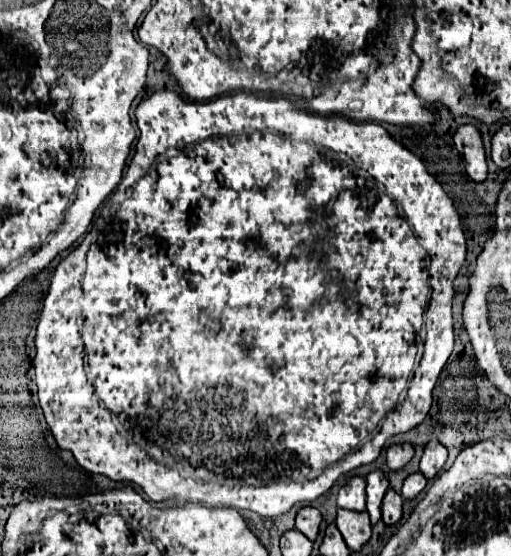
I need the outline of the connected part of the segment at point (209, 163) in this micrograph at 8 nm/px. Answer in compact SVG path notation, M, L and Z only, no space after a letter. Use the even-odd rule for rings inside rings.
M171 89L155 91L143 99L135 111L135 117L141 133L137 151L123 181L107 199L107 207L99 209L95 225L83 239L83 243L91 243L91 251L75 249L57 265L37 319L37 353L33 365L45 421L57 445L71 451L83 469L105 475L113 481L135 483L151 501L193 501L209 507L249 509L261 517L277 517L295 505L315 501L329 491L343 473L359 465L373 463L391 435L405 433L423 423L433 401L433 387L455 345L451 311L455 295L453 281L459 275L467 255L461 219L443 187L427 173L423 161L399 145L379 123L355 123L339 115L321 117L305 107L293 105L290 98L283 96L274 98L268 94L239 91L195 103ZM161 177L171 179L171 187L167 185L167 189L161 189ZM399 209L405 211L407 219L403 219ZM75 295L79 295L81 305L81 317L77 319L81 339L75 335L75 331L67 331L67 303L75 303ZM201 353L211 353L203 369ZM403 389L407 389L405 399L399 403ZM111 415L115 415L123 427L131 427L131 433L121 435L119 427L113 423L113 419L109 419ZM179 445L181 475L175 475L171 469L175 469L175 463L179 461L175 455Z

